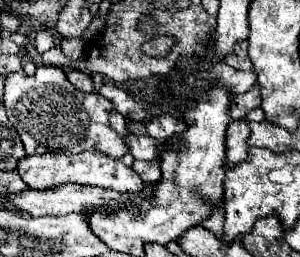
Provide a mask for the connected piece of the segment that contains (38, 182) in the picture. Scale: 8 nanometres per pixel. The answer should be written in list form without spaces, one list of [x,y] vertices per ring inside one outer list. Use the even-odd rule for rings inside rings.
[[[80,152],[78,156],[68,154],[42,154],[42,156],[24,156],[18,162],[18,174],[24,178],[26,186],[32,190],[52,190],[62,184],[86,184],[98,188],[110,188],[116,192],[140,192],[144,188],[140,176],[128,168],[122,160],[114,160],[100,152]]]

